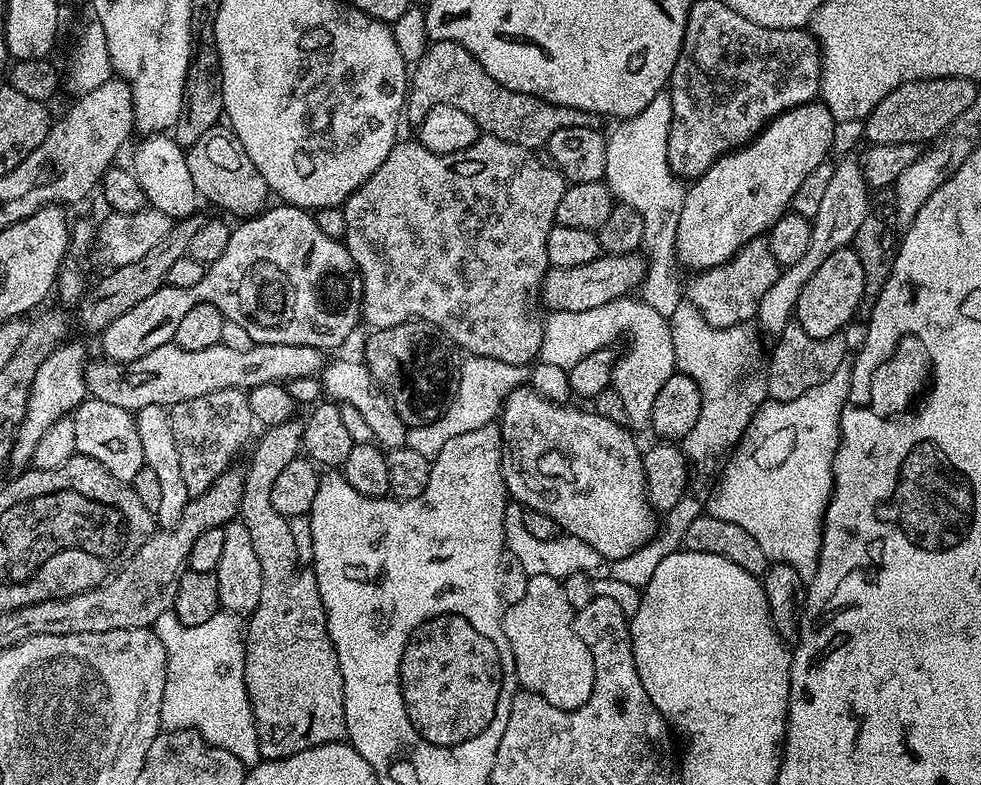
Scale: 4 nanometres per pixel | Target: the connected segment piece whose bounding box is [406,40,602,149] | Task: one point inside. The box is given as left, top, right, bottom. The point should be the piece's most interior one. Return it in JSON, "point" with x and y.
{"point":[447,73]}

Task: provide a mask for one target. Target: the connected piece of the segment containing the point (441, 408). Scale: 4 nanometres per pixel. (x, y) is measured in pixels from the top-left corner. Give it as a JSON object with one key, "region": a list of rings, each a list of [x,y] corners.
{"region":[[[407,320],[398,326],[378,328],[364,344],[362,362],[377,384],[388,393],[398,418],[409,428],[426,426],[448,409],[460,384],[460,364],[448,335],[424,320]]]}

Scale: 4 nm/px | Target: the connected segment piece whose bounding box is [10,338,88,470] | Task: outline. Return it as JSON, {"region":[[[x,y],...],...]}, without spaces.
{"region":[[[75,338],[59,344],[38,366],[38,374],[34,374],[34,382],[30,386],[30,398],[26,406],[26,414],[22,418],[20,427],[16,433],[16,440],[12,443],[11,467],[16,470],[24,470],[32,463],[34,446],[38,446],[42,434],[50,430],[55,420],[65,419],[69,414],[75,412],[77,406],[88,396],[88,387],[84,381],[84,348]]]}

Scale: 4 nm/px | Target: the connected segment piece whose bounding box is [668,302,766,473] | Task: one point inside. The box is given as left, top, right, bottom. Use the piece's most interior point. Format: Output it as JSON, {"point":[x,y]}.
{"point":[714,358]}

